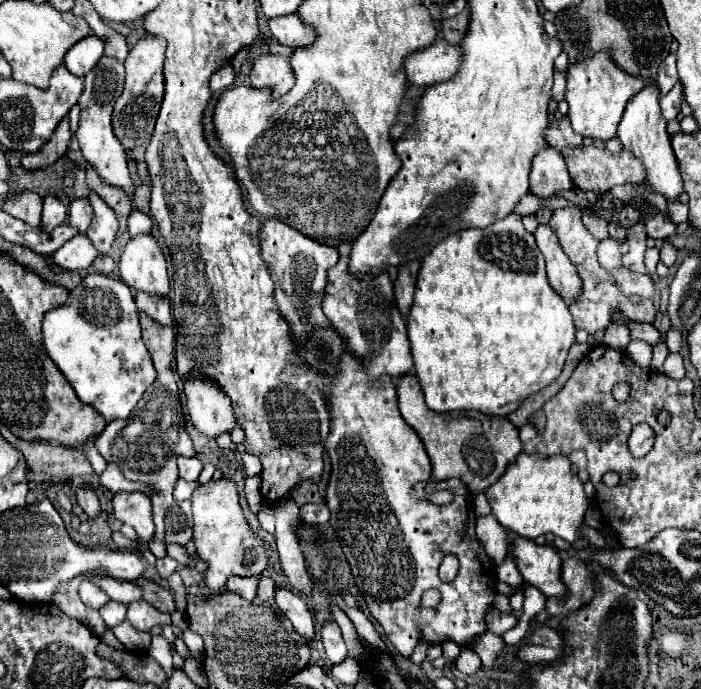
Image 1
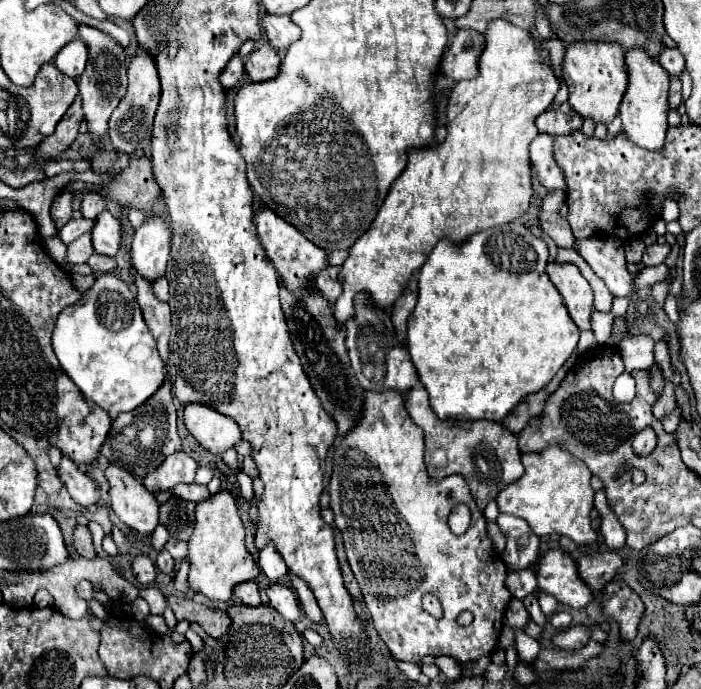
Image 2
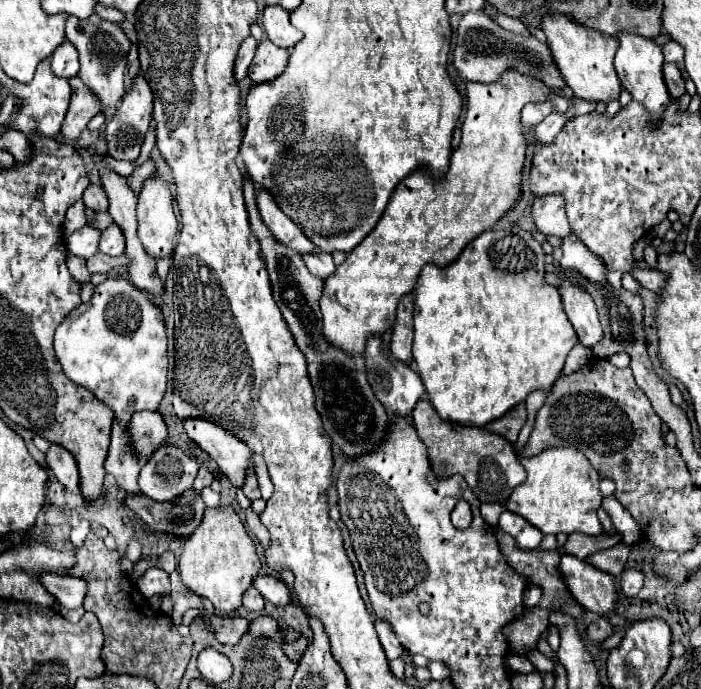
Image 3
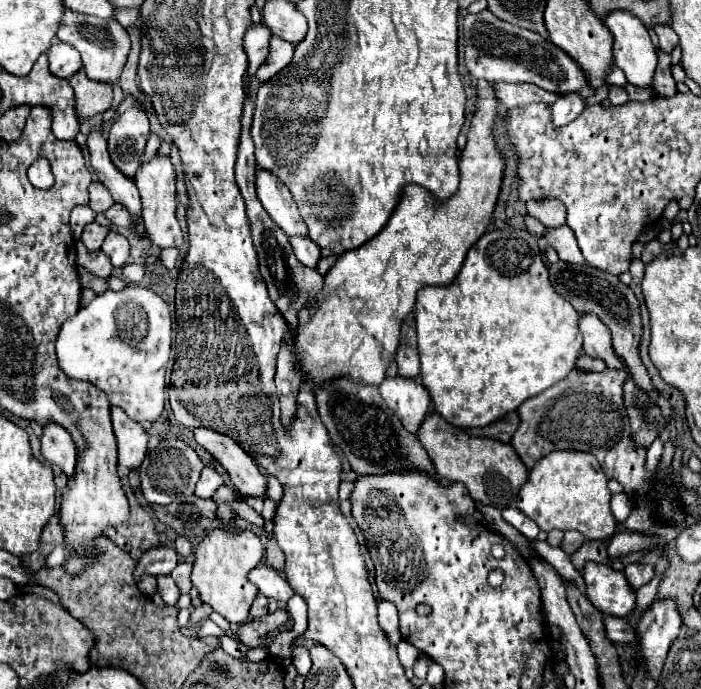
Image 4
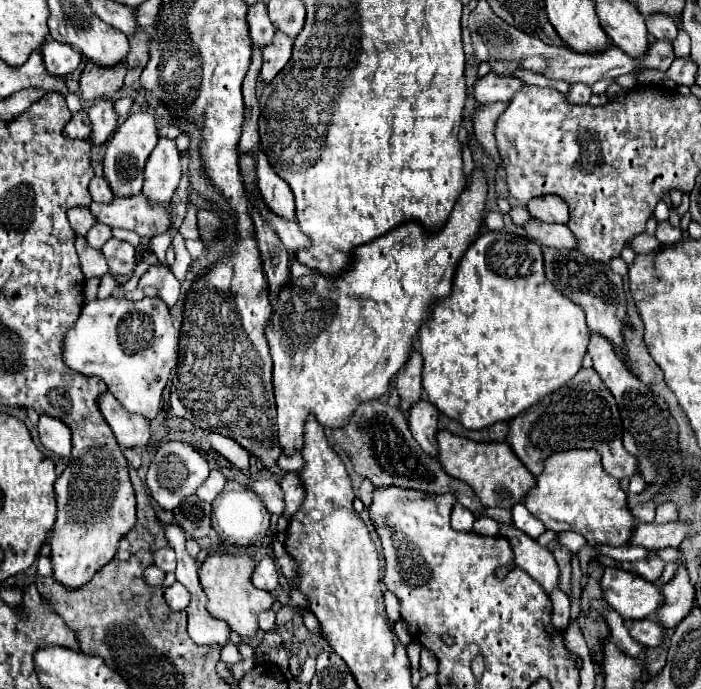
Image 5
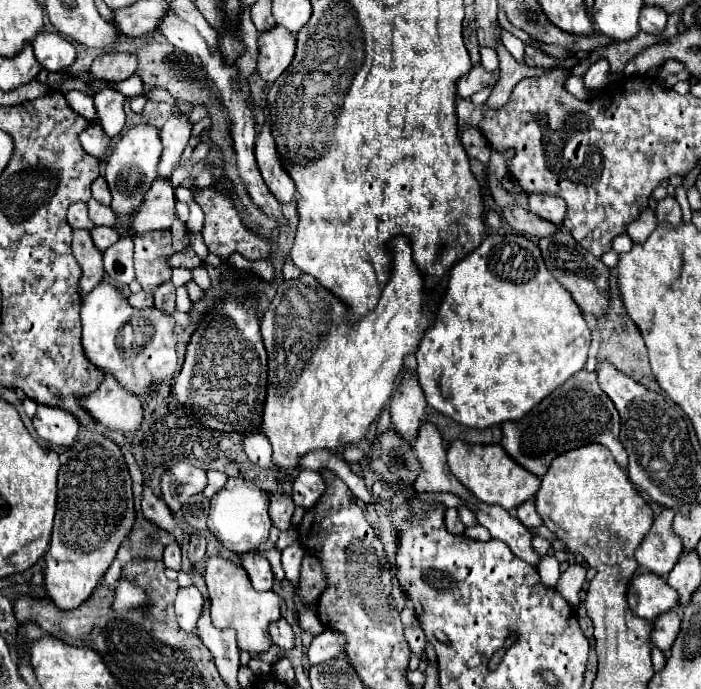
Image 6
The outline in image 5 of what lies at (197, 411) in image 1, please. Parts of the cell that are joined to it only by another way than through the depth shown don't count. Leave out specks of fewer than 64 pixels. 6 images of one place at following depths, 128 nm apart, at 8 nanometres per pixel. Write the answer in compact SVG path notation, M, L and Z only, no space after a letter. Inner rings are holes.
M208 434L210 446L222 454L228 462L232 462L236 468L242 468L244 472L248 470L248 452L244 448L240 448L240 444L236 444L234 440L220 436L220 434ZM260 478L260 480L252 482L250 488L264 500L264 504L266 504L266 508L268 508L270 514L282 516L282 512L286 508L284 506L284 492L282 492L282 488L278 486L276 480L272 480L272 478Z

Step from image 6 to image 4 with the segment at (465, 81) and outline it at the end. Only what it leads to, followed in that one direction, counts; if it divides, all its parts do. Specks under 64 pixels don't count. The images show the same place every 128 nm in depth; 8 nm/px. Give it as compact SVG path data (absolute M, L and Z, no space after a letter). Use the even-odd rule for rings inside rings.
M504 82L494 84L494 94L498 102L506 108L522 108L524 104L530 102L552 104L552 100L556 100L558 96L554 92L538 88L536 84L504 84Z

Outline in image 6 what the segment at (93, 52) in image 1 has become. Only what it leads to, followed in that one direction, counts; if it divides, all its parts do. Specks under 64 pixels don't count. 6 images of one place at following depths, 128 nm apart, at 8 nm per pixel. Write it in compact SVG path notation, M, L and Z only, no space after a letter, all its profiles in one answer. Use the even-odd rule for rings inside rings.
M38 32L38 36L32 40L32 48L40 66L50 72L66 70L76 60L74 44L58 32Z

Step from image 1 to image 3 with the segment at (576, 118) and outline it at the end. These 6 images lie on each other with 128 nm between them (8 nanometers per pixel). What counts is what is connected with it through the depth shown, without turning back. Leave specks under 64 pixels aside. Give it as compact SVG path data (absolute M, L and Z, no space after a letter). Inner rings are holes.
M548 12L542 18L542 30L546 34L548 46L554 54L554 60L566 84L574 90L578 98L590 100L590 102L610 102L620 96L620 80L612 64L618 48L616 36L602 34L592 28L584 28L576 20L558 12Z

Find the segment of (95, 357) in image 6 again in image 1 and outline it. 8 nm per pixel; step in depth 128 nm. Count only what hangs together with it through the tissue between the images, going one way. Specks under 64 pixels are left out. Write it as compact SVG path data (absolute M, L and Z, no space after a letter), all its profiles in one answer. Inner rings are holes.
M92 272L86 274L80 286L70 292L68 300L72 302L46 312L44 316L42 334L44 334L44 348L48 356L56 362L56 366L62 370L66 380L72 384L78 398L84 404L94 406L106 418L106 422L112 422L116 418L128 418L132 408L146 392L146 388L156 380L152 356L142 340L138 308L134 304L132 290L118 278Z

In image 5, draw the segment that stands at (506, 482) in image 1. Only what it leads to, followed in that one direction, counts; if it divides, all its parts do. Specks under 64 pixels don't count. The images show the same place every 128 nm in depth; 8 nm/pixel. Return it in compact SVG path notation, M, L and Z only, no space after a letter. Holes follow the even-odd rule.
M566 450L566 452L556 452L546 460L544 472L536 478L536 488L528 492L526 496L526 508L544 522L548 530L554 532L578 532L586 538L590 548L596 546L624 546L630 542L630 536L634 532L634 522L636 518L632 516L628 502L626 502L626 492L620 488L620 480L612 478L604 468L602 468L602 458L594 450Z

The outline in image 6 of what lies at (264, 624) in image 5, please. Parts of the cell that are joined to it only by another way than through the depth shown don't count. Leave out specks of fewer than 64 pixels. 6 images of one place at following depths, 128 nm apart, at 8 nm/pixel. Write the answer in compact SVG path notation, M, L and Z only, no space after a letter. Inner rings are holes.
M278 620L276 624L272 624L270 636L278 648L282 648L282 650L294 648L294 632L286 620Z

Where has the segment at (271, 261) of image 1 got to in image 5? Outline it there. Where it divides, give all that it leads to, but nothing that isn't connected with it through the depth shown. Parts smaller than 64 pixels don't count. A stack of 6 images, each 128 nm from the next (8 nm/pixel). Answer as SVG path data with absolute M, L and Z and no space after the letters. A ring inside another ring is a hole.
M258 152L258 156L256 156L256 174L258 174L258 188L260 188L266 204L272 208L272 212L276 212L278 216L282 216L286 220L296 220L292 190L274 172L274 168L270 166L264 152Z

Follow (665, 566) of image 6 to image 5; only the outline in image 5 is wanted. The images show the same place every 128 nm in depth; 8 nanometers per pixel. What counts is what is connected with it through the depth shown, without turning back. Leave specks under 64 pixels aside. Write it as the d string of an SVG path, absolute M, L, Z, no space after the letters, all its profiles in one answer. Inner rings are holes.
M670 502L666 504L660 504L656 508L655 512L655 522L657 523L668 523L678 519L678 508ZM650 550L650 556L648 556L648 558L634 562L634 572L640 574L642 578L650 580L650 582L658 580L660 574L664 572L664 560L660 560L656 552L658 552L658 550Z

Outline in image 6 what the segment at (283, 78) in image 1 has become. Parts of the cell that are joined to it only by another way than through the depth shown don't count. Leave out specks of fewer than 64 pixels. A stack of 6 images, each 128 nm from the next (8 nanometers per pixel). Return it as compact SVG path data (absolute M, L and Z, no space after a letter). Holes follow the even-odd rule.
M284 26L258 34L258 74L266 82L274 82L292 62L296 50L296 38Z

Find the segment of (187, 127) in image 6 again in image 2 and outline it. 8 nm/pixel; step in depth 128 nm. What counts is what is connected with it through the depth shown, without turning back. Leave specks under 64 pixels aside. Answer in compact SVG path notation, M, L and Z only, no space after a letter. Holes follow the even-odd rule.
M150 214L144 224L136 228L132 240L132 264L146 280L154 282L164 276L170 258L170 236L170 226L156 214Z

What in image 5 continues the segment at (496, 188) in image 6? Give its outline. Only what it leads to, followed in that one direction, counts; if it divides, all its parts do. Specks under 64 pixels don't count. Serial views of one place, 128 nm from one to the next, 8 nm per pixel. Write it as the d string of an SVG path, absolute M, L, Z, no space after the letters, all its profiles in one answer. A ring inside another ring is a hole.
M492 102L492 104L482 104L478 106L478 110L474 110L474 132L478 142L482 144L482 148L486 150L486 154L494 160L496 166L502 164L502 158L498 154L496 148L496 138L494 138L494 122L498 120L498 116L506 110L508 104L504 102ZM512 206L510 208L510 212L508 212L508 216L512 218L512 222L514 224L526 224L528 222L528 218L530 218L530 214L526 212L526 208L522 208L522 206Z

